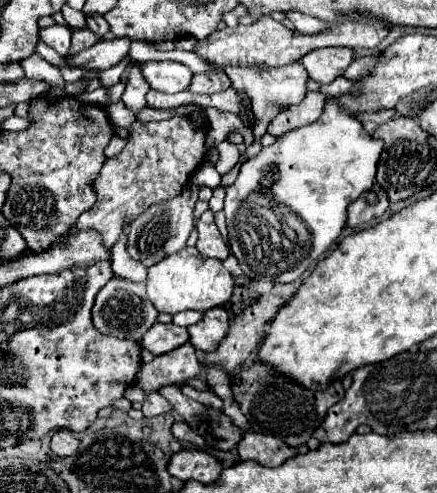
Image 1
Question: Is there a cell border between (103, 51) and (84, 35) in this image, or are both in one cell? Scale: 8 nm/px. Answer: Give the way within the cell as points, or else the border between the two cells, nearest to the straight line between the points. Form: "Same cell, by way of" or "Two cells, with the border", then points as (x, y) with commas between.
Two cells, with the border (67, 57), (75, 56), (76, 54), (81, 53), (82, 50), (91, 48), (92, 46), (94, 46), (94, 44), (97, 44), (99, 42), (99, 39)

